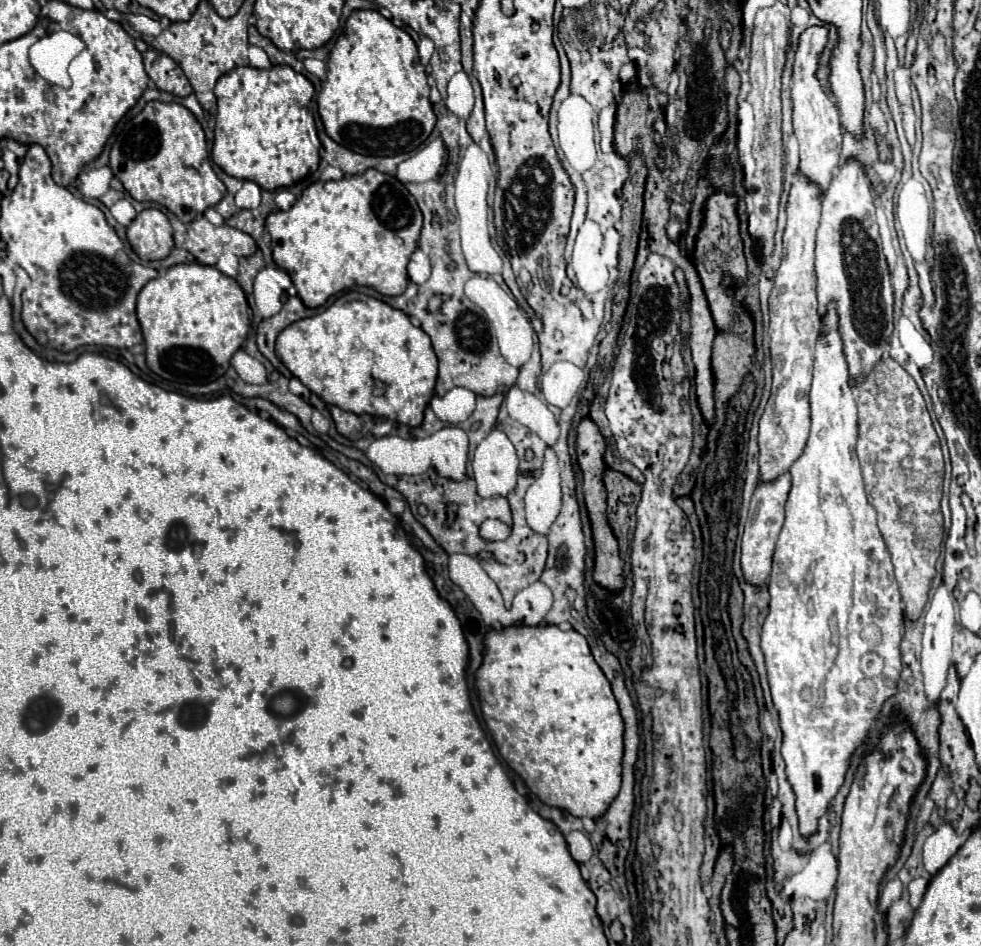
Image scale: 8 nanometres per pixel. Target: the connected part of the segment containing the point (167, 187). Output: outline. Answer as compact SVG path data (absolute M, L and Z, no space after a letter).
M149 102L143 112L131 120L131 130L111 148L109 166L137 202L157 202L185 224L215 206L225 194L223 182L209 164L201 124L177 102Z

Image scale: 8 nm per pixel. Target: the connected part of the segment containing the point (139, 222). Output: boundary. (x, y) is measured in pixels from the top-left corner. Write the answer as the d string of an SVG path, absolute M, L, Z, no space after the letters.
M147 208L127 226L127 240L141 260L163 260L173 248L173 228L161 210Z

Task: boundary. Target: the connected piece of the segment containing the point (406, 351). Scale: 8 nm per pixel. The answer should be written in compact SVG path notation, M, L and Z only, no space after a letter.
M347 292L321 314L289 324L277 336L275 352L287 370L311 392L315 392L325 404L339 406L341 410L353 414L371 414L391 418L399 424L419 426L423 422L423 410L433 398L437 380L437 356L429 336L421 328L413 326L405 312L395 310L389 304L361 292Z

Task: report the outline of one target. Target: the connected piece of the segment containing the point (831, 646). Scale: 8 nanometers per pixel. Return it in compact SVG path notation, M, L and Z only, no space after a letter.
M829 306L827 316L821 320L809 402L811 436L805 452L789 470L791 490L773 556L773 572L769 576L769 614L761 632L767 680L783 730L781 754L785 760L785 774L797 798L795 810L803 838L817 832L819 818L829 812L845 782L853 752L867 742L869 730L885 700L897 694L897 686L891 684L897 684L901 674L899 644L905 622L903 600L893 576L889 550L877 528L875 510L867 502L855 454L857 402L853 388L849 386L841 336L837 334L835 306Z

